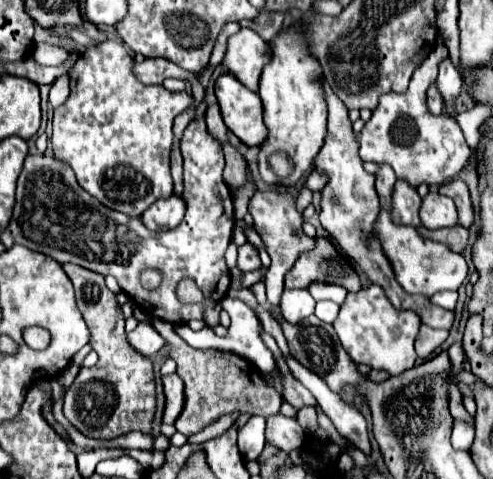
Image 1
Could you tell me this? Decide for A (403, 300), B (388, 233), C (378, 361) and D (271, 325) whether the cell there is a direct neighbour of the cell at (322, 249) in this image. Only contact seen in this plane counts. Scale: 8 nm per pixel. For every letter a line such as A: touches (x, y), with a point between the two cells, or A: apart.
A: touches (343, 254)
B: apart
C: touches (356, 291)
D: apart

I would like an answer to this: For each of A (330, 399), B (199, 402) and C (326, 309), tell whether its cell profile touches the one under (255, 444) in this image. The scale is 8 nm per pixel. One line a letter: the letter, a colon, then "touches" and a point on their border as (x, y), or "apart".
A: apart
B: touches (260, 416)
C: apart

